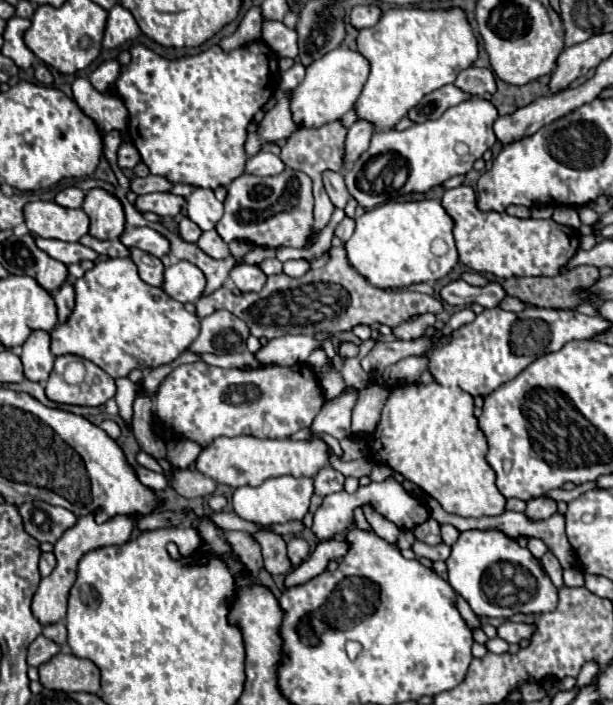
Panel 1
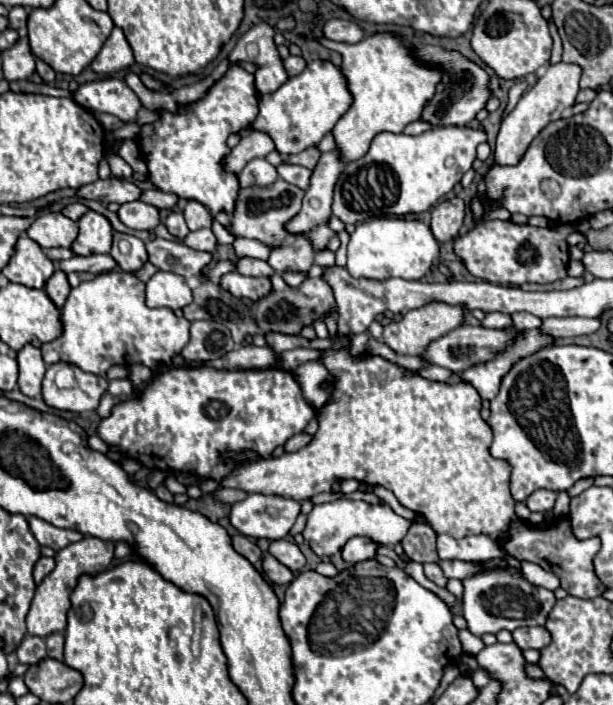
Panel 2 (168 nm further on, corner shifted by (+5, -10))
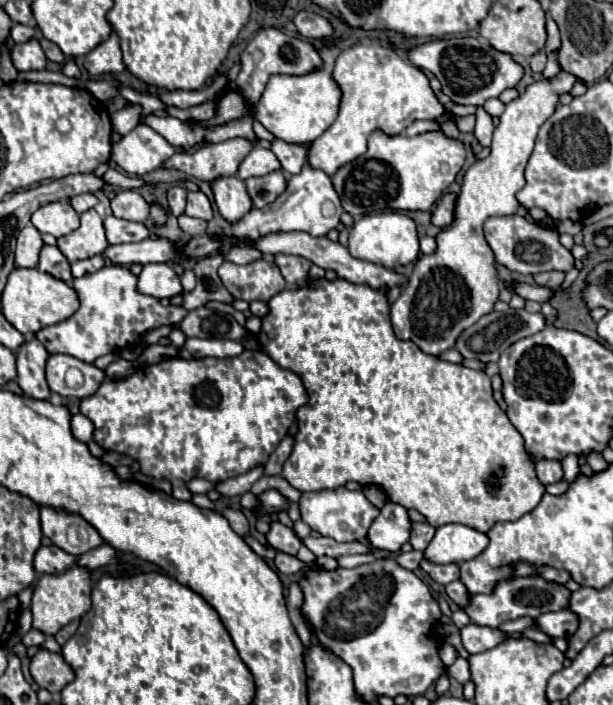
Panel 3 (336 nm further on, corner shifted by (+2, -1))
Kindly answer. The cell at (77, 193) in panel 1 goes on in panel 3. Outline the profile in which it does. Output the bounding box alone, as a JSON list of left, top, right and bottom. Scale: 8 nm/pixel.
[71,194,99,214]

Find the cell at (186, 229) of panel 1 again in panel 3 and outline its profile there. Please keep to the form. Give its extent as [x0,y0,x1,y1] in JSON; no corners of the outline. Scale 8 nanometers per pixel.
[167,186,187,216]

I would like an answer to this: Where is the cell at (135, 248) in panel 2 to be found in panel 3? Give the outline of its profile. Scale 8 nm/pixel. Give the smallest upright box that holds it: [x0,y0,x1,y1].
[103,216,149,244]

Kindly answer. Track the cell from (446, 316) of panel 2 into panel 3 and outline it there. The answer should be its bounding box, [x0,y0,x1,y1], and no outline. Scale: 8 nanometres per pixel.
[391,70,577,356]

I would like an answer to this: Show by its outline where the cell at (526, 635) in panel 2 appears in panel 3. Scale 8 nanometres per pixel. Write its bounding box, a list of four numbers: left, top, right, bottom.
[537,610,579,638]

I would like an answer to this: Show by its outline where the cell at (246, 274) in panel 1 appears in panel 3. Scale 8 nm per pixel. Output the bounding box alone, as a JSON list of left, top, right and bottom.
[219,258,287,302]

